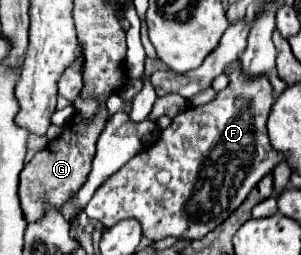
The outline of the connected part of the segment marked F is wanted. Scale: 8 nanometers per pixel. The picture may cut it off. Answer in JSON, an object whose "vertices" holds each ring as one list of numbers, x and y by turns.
{"vertices":[[240,61,230,63,224,69,224,75,230,77,224,91,218,91,206,105,188,107,178,113,172,119,172,125,160,129,160,135,152,145,142,149,142,153,136,153,122,169,118,169,118,173,110,175,102,187,96,189,84,209,88,217,100,221,108,229,122,219,136,219,148,239,164,239,168,235,180,239,190,239,188,235,192,235,194,239,202,239,240,207,252,187,284,161,284,155,270,145,266,133,266,119,274,103,274,91,268,77,242,77]]}

